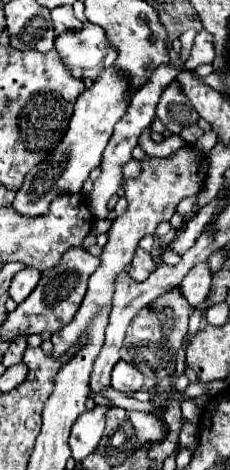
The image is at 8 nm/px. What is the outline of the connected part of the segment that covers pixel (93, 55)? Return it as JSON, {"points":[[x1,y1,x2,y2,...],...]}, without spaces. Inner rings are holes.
{"points":[[86,22,78,32,64,32,54,40,54,46,68,66,108,68,116,60,116,48,108,42,104,30]]}

